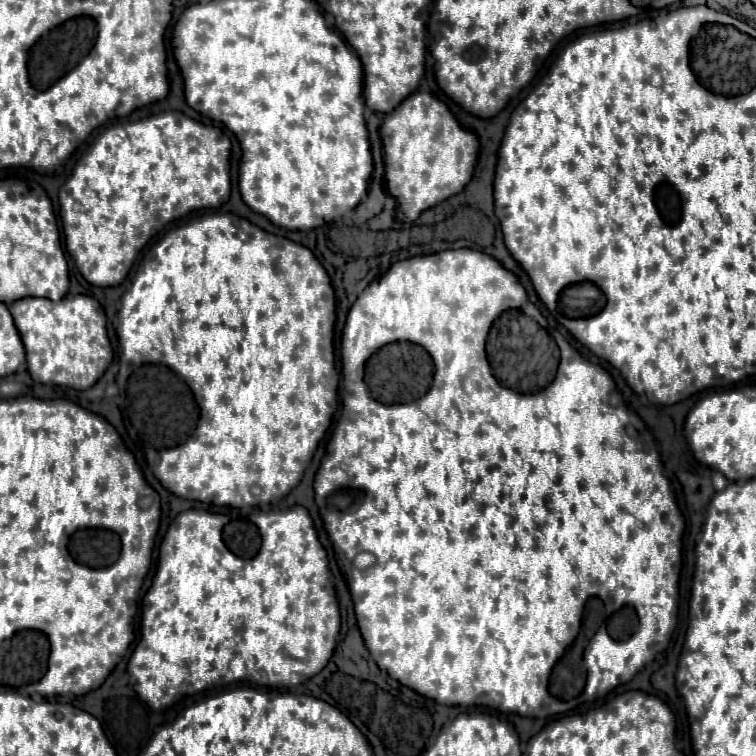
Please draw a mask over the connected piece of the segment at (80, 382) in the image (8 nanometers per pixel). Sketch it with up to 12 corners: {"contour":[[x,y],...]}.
{"contour":[[87,295],[11,315],[37,383],[87,389],[113,359]]}

